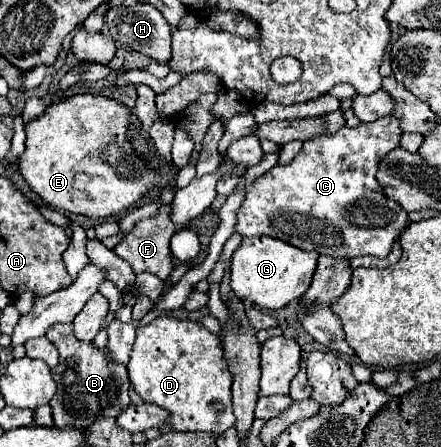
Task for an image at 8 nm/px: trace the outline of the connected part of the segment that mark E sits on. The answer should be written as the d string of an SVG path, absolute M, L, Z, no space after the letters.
M77 94L63 102L53 102L43 116L25 124L27 132L25 152L19 156L21 176L41 196L45 204L73 214L83 214L89 218L107 218L127 212L127 208L129 210L137 208L141 204L141 198L157 188L159 166L155 166L149 158L135 152L127 136L131 126L133 126L131 110L107 96Z

